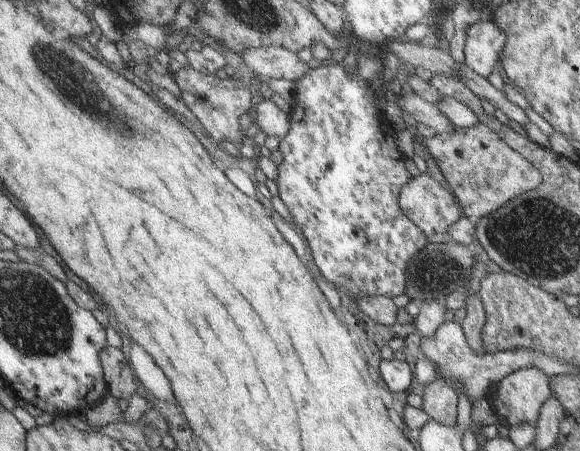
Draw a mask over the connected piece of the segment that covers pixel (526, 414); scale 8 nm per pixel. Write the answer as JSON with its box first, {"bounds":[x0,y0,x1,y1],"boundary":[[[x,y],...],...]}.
{"bounds":[494,367,548,428],"boundary":[[[533,367],[520,368],[498,380],[494,407],[507,428],[524,422],[536,424],[548,390],[548,378]]]}

